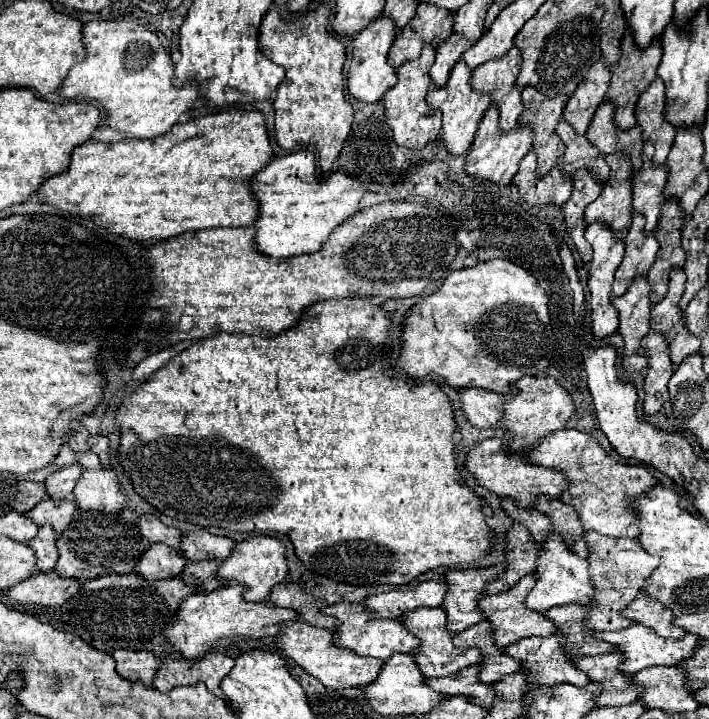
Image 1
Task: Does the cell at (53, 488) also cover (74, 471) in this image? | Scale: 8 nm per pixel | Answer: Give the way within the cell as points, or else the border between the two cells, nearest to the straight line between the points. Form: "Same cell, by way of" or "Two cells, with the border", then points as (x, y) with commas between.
Same cell, by way of (55, 482)

